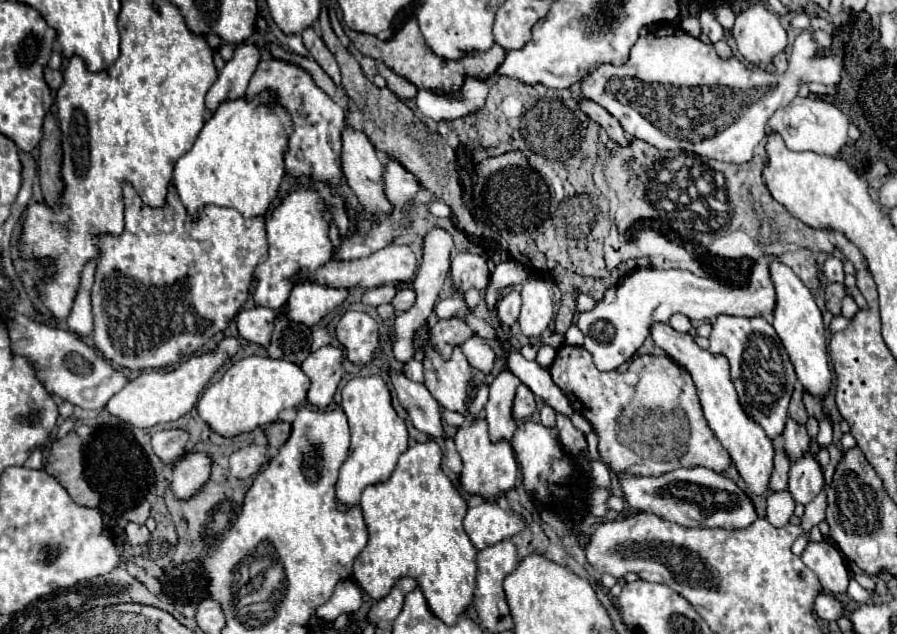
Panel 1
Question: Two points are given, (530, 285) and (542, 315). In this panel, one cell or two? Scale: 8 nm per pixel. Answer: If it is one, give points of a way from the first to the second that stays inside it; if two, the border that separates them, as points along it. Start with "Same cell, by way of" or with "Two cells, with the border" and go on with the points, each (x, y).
Same cell, by way of (540, 310)

